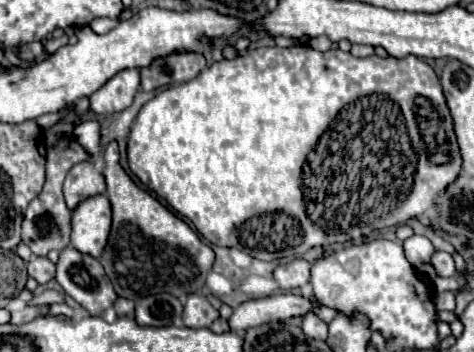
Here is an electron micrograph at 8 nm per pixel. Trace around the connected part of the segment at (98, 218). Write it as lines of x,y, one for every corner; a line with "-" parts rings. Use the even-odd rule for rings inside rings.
96,195
80,203
72,211
72,245
98,259
106,247
106,239
110,235
112,211
110,199
106,195

